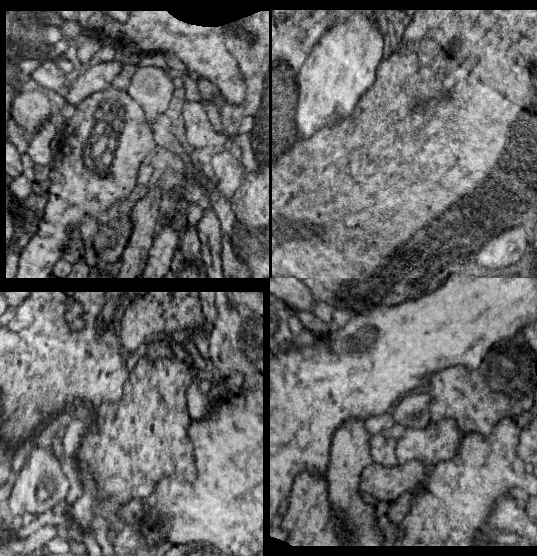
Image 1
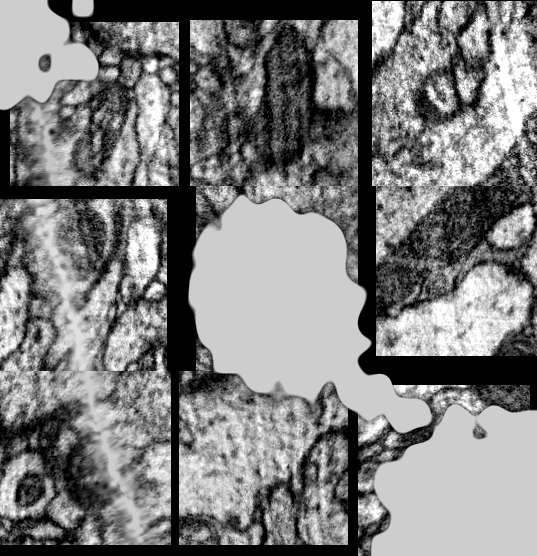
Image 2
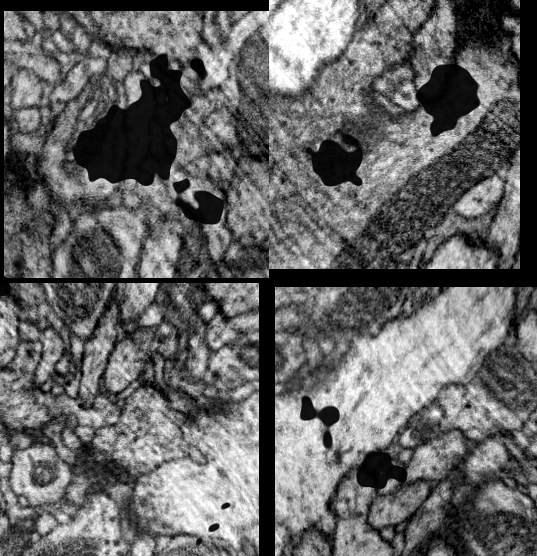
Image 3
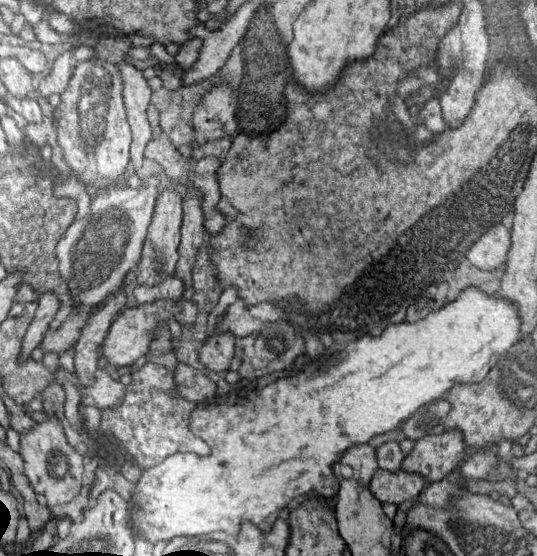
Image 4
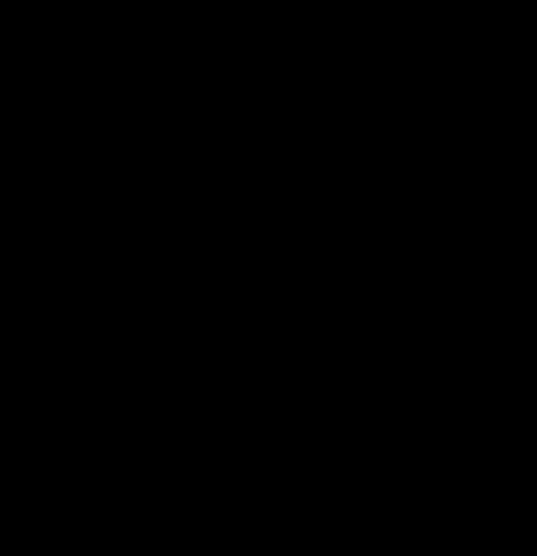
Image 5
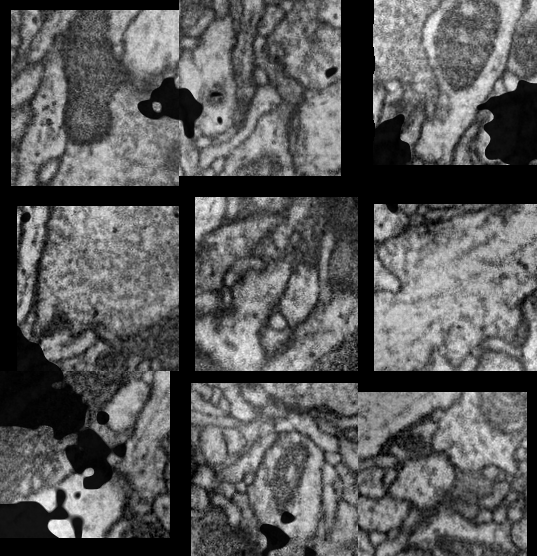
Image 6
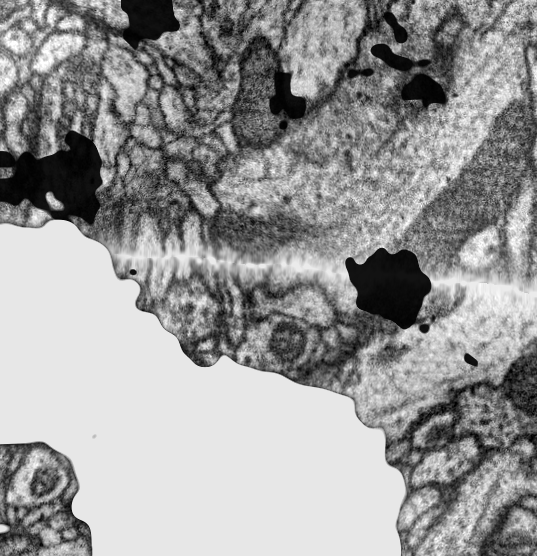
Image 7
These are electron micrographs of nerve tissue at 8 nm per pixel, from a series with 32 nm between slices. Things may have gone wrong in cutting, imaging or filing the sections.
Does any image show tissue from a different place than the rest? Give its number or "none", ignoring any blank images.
none

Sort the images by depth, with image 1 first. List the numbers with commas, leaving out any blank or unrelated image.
1, 7, 2, 3, 4, 6

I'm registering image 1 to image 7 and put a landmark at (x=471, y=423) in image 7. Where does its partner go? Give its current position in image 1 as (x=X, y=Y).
(x=449, y=408)

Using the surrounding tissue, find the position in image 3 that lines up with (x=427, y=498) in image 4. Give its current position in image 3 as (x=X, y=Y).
(x=433, y=502)

